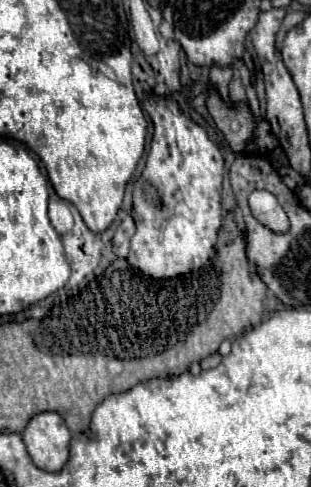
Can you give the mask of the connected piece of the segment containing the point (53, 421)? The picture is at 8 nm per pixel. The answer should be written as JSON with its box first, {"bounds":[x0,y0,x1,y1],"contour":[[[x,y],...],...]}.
{"bounds":[23,411,71,471],"contour":[[[45,411],[35,415],[25,431],[23,441],[31,461],[45,471],[61,471],[69,459],[71,431],[57,413]]]}

